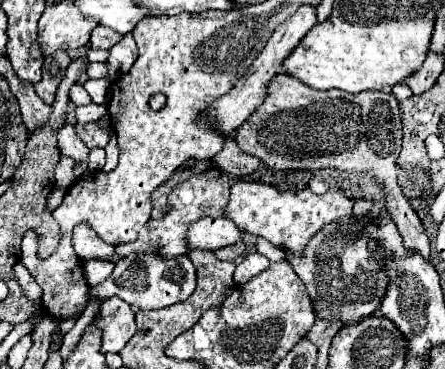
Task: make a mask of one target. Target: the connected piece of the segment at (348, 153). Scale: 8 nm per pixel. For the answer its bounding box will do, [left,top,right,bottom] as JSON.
[235,73,429,261]

